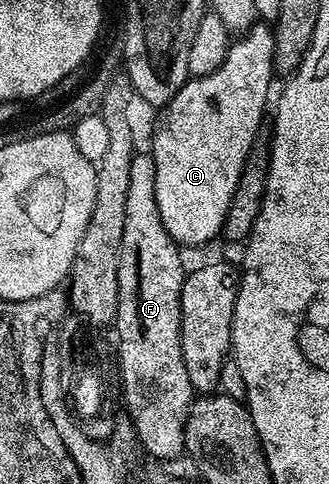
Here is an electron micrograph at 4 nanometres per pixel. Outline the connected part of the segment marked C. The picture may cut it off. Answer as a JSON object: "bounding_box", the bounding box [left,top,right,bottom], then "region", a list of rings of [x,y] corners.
{"bounding_box":[150,22,274,247],"region":[[[256,22],[246,34],[232,42],[227,51],[227,60],[216,71],[205,77],[188,78],[181,90],[167,102],[166,110],[158,116],[150,153],[157,169],[157,209],[165,229],[180,245],[188,243],[195,247],[198,243],[209,242],[214,235],[222,232],[237,181],[251,148],[256,146],[255,134],[263,123],[267,90],[271,87],[273,76],[274,45],[274,30],[266,22]]]}

